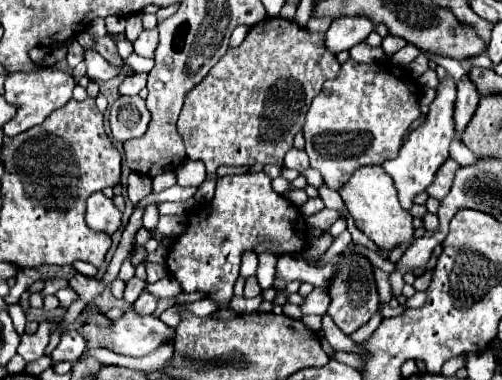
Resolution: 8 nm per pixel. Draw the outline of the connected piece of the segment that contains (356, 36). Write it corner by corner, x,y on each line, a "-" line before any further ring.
363,16
339,18
325,32
325,46
331,54
339,54
339,52
351,50
355,44
363,42
369,36
369,32
373,32
373,24

